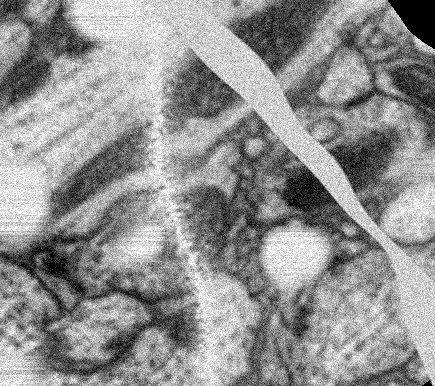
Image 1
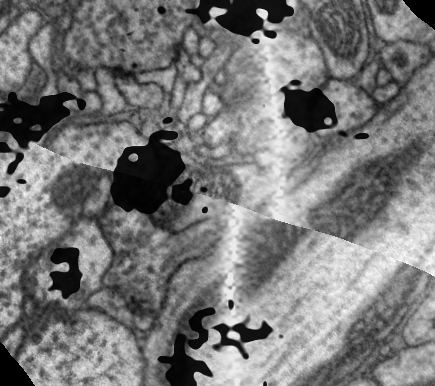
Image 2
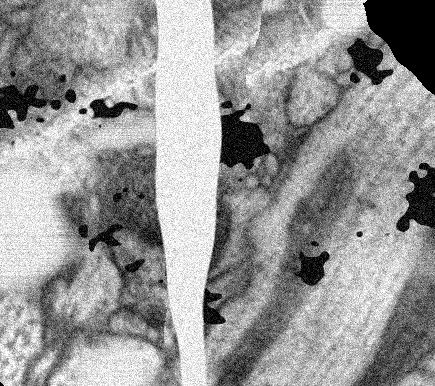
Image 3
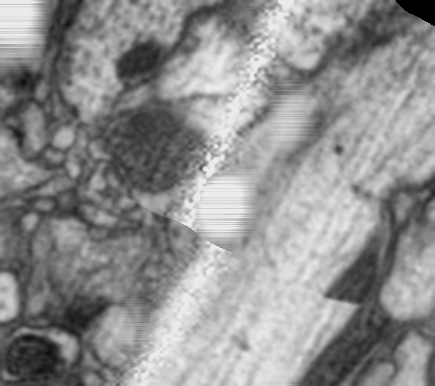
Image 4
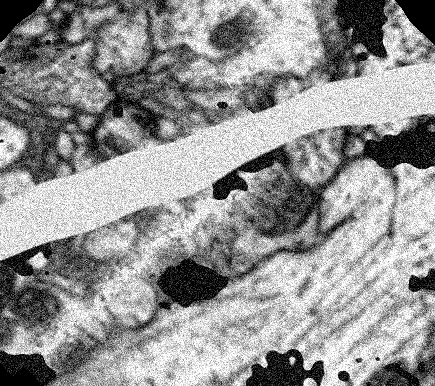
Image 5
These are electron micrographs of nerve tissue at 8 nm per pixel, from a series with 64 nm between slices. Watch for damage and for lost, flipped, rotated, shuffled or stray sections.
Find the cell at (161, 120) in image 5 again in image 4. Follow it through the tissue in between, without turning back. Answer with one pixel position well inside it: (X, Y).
(72, 166)

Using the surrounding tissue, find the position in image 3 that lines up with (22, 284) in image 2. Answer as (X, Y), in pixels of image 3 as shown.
(41, 316)

